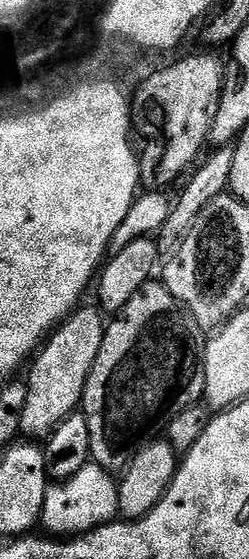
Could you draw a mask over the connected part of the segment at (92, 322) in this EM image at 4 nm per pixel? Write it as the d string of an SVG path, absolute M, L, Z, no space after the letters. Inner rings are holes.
M78 307L53 329L43 347L32 357L28 365L29 380L24 381L27 403L23 405L20 435L30 441L44 441L53 433L55 426L63 422L63 418L81 408L87 378L91 374L91 366L95 366L99 346L103 346L107 327L106 313L102 312L100 307L85 307Z

